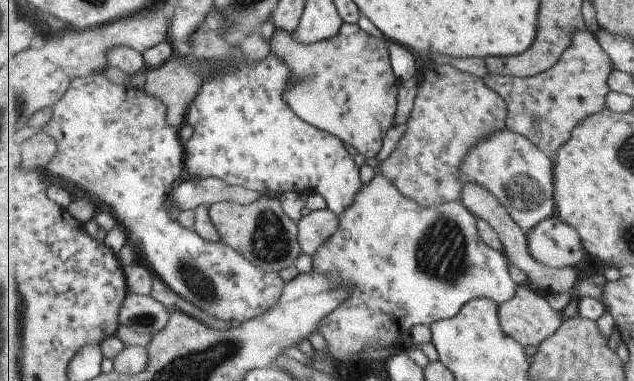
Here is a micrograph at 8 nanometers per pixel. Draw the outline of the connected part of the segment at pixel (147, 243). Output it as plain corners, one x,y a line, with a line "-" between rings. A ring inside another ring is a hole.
97,72
88,78
76,78
73,81
65,97
53,106
53,118
43,129
59,145
56,157
46,169
56,177
66,179
68,183
82,187
100,203
109,205
121,232
126,233
130,241
136,242
146,263
152,267
151,272
162,278
181,298
208,315
233,325
249,322
268,313
285,293
285,284
278,272
263,270
227,243
204,239
194,229
185,228
177,219
170,217
166,205
169,192
186,173
184,144
178,136
179,129
169,124
166,104
149,96
144,89
129,86
128,79
123,85
114,85
108,81
104,72

